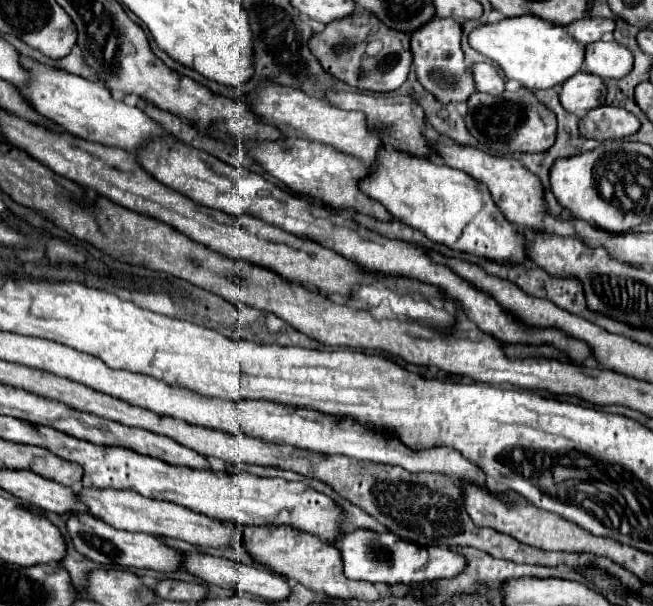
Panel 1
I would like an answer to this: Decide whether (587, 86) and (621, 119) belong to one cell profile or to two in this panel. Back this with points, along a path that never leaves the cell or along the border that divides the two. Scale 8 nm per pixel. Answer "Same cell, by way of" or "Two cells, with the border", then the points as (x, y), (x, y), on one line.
Two cells, with the border (581, 117), (587, 114), (587, 112), (590, 112), (595, 108), (599, 108), (599, 106), (604, 106), (605, 104)

